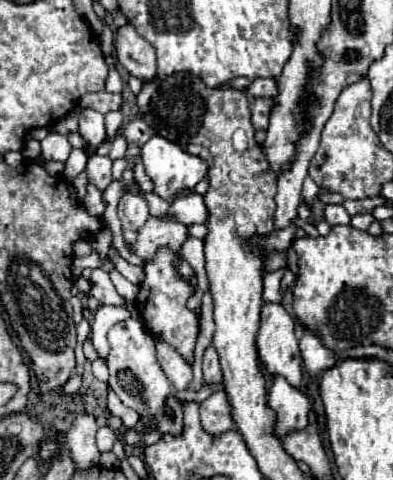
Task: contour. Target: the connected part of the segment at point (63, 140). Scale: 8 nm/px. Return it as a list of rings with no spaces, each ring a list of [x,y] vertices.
[[[53,131],[41,141],[41,157],[45,161],[67,161],[71,149],[73,147],[67,141],[67,137],[53,133]]]

